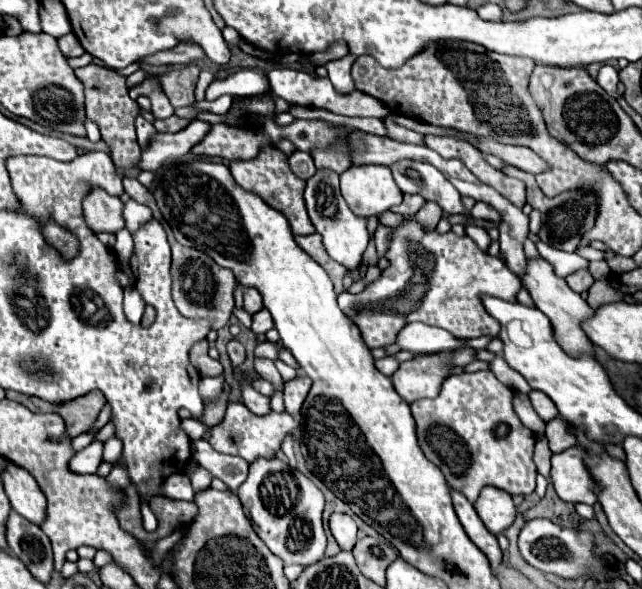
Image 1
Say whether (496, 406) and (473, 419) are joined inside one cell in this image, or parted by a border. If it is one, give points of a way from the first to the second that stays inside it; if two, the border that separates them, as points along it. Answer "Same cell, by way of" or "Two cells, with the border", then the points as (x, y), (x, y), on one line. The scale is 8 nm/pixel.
Same cell, by way of (486, 424)

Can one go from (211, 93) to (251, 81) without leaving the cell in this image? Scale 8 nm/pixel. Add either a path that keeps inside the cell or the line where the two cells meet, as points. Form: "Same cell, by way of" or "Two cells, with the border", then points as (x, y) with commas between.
Same cell, by way of (231, 86)

